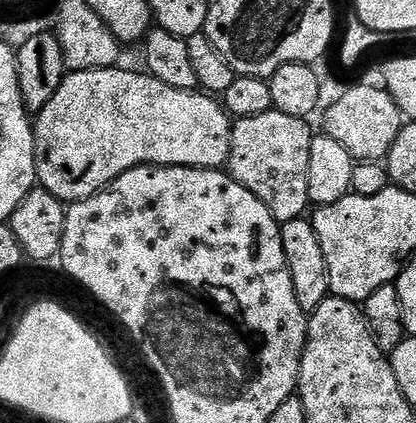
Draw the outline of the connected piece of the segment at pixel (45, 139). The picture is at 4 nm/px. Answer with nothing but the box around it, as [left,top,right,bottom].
[34,69,233,204]

